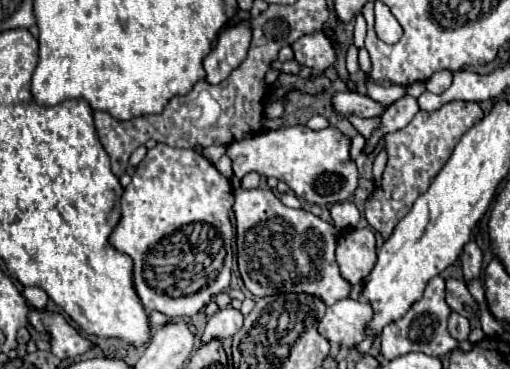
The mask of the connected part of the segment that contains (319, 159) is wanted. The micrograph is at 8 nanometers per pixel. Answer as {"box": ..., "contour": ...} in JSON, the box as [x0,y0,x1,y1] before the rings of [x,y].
{"box":[228,126,358,206],"contour":[[[306,126],[278,128],[264,134],[256,134],[228,146],[228,156],[234,164],[234,176],[242,180],[248,172],[256,170],[264,176],[274,176],[286,182],[298,198],[304,198],[318,206],[332,206],[348,200],[358,188],[358,168],[350,158],[350,136],[334,126],[324,130],[310,130]]]}

